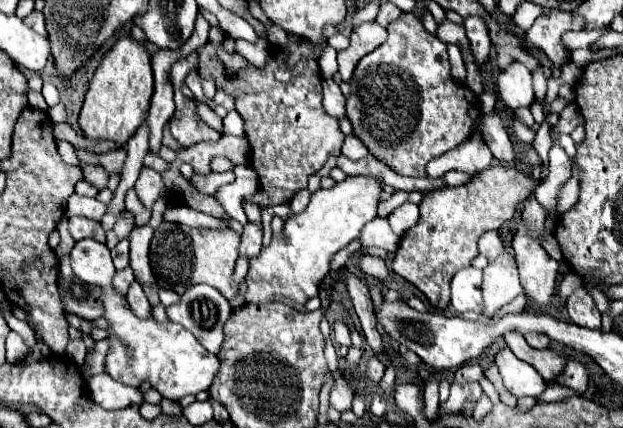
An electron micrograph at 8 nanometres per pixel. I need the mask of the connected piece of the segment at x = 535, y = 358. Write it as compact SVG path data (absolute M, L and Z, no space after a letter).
M515 331L505 333L505 341L507 341L507 347L521 361L525 361L537 369L537 373L545 379L545 383L551 383L567 365L567 357L563 353L557 353L553 349L543 349L543 351L533 349L531 345L527 345L523 335L519 335Z

